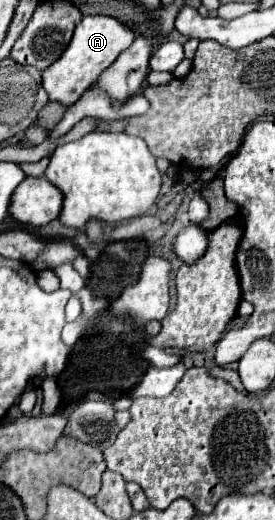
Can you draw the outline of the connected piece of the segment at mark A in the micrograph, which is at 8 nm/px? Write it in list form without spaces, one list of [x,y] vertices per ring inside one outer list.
[[[84,16],[82,22],[76,26],[72,42],[64,50],[62,58],[58,58],[54,66],[42,72],[42,86],[48,92],[48,98],[68,106],[76,102],[76,98],[80,98],[80,94],[102,74],[102,70],[106,70],[106,66],[110,66],[118,58],[122,50],[132,44],[134,38],[136,34],[132,32],[132,28],[114,16]]]

